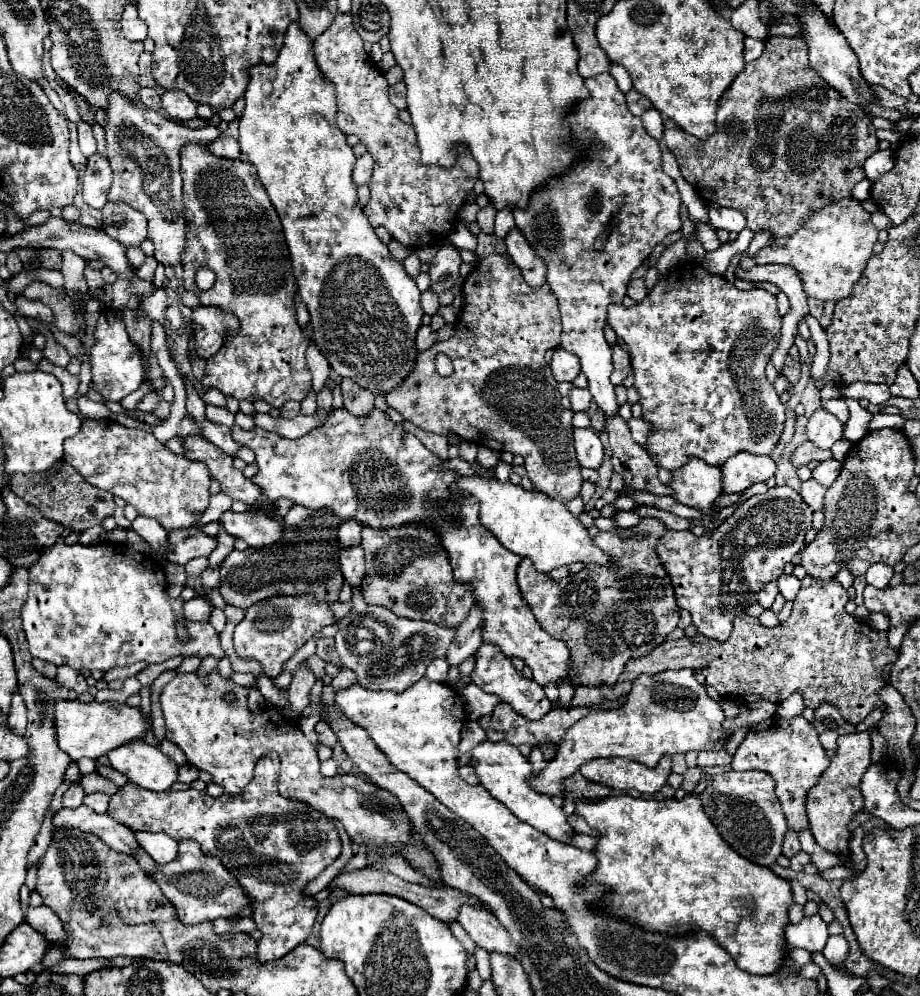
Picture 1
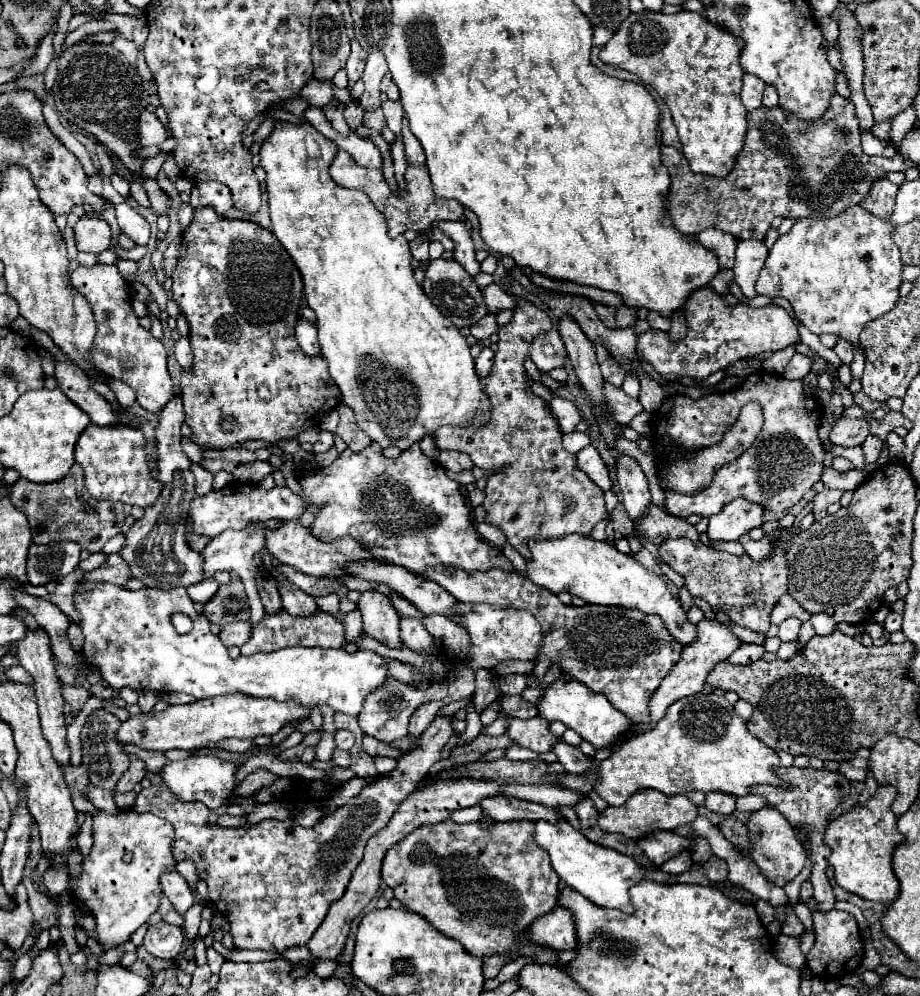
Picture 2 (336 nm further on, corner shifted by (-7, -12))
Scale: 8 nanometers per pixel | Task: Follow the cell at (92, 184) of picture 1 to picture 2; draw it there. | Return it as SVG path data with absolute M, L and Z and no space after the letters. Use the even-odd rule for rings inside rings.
M84 216L78 222L78 230L74 230L74 240L76 240L78 252L100 254L108 250L112 232L106 220L96 218L96 216Z

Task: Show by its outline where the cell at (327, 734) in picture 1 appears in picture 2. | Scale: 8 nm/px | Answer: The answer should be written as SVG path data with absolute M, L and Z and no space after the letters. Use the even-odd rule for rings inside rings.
M338 730L336 732L336 746L340 750L350 750L354 746L354 734L348 730Z

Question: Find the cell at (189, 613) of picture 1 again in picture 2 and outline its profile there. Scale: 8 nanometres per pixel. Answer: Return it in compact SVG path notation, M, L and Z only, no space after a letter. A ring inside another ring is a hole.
M236 622L236 624L228 624L228 626L222 628L220 640L226 646L242 646L242 644L246 644L250 634L252 634L252 624L250 622Z

